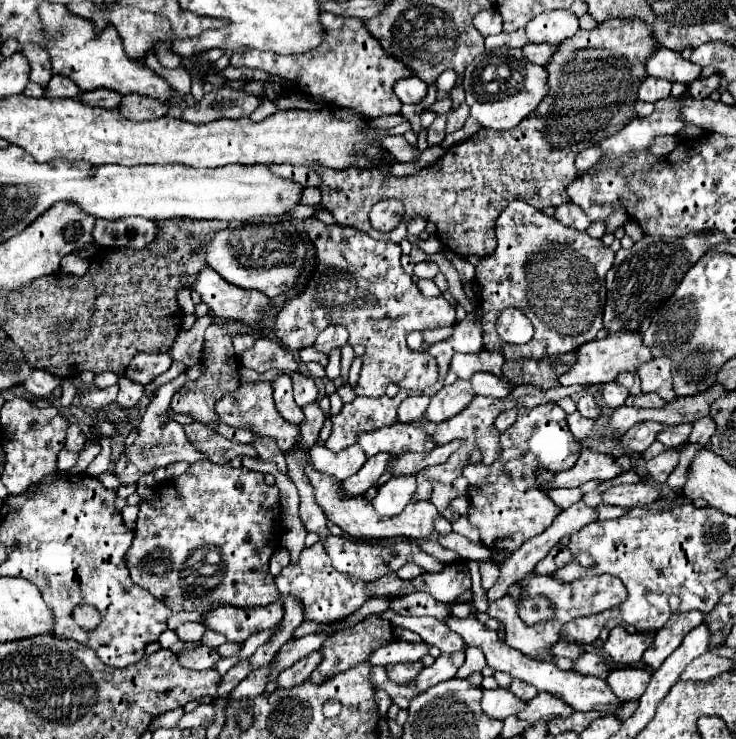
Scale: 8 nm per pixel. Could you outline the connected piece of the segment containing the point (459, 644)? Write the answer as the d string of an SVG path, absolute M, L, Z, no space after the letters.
M390 609L380 613L380 617L390 621L392 625L400 625L400 627L406 627L406 629L418 633L422 637L422 641L438 647L442 653L456 653L458 649L464 647L462 637L458 637L458 633L450 631L444 621L438 621L434 617L398 617L398 613L394 613Z

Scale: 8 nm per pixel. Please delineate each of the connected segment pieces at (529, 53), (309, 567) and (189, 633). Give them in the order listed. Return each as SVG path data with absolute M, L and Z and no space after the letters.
M530 43L530 45L524 47L526 61L530 61L530 63L540 63L540 65L548 63L554 51L556 51L556 47L552 47L552 45L536 45L536 43Z
M318 541L312 547L306 547L300 555L298 565L284 567L282 573L276 577L276 587L280 591L282 601L288 595L296 595L304 605L304 619L306 621L338 623L338 621L346 619L348 615L356 613L372 597L394 599L394 597L404 597L408 593L414 593L414 591L422 589L420 579L404 581L396 573L386 573L378 581L362 581L362 579L350 577L346 573L338 573L332 567L332 561L330 561L326 549L322 549L322 547L324 547L324 541Z
M184 623L184 625L180 625L180 627L176 629L176 635L178 635L182 641L190 643L190 641L200 641L202 635L204 635L204 631L206 631L206 627L204 627L202 623Z

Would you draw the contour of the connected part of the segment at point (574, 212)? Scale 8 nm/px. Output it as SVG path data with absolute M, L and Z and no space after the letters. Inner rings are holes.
M564 203L564 205L556 207L554 217L556 217L562 225L574 227L574 229L578 229L578 231L584 231L584 229L590 225L590 221L586 221L586 215L582 213L582 209L576 209L576 205L570 205L570 203Z

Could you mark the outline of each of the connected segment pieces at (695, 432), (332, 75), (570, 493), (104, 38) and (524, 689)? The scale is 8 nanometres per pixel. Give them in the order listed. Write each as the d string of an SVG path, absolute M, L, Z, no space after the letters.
M704 417L704 419L698 419L694 423L694 429L690 433L690 443L700 443L700 445L706 445L706 441L714 435L716 431L716 423L710 419L710 417Z
M322 13L320 21L326 29L326 37L312 51L300 55L276 55L270 51L234 53L230 57L230 65L262 69L272 77L294 81L306 95L324 99L326 103L338 107L354 109L356 113L362 113L368 119L382 115L398 115L402 103L394 93L394 83L406 77L414 77L414 71L402 61L388 55L382 49L380 41L376 41L376 37L370 35L362 19Z
M552 489L552 491L548 491L548 495L556 505L566 507L566 505L574 505L576 501L580 501L584 493L582 493L582 489Z
M42 3L40 17L50 37L46 51L50 53L52 73L70 77L72 81L76 81L76 85L82 91L104 87L122 95L138 93L138 95L146 95L158 101L170 101L174 97L172 87L162 77L158 77L146 65L138 65L126 57L122 39L114 27L108 27L106 31L102 31L100 37L94 37L94 27L90 21L74 17L62 5L54 5L54 3Z
M514 679L514 681L512 681L510 691L514 691L514 695L516 695L518 699L524 699L524 701L534 699L534 697L536 697L536 693L538 693L532 685L528 685L528 683L524 683L524 681L518 681L518 679Z

